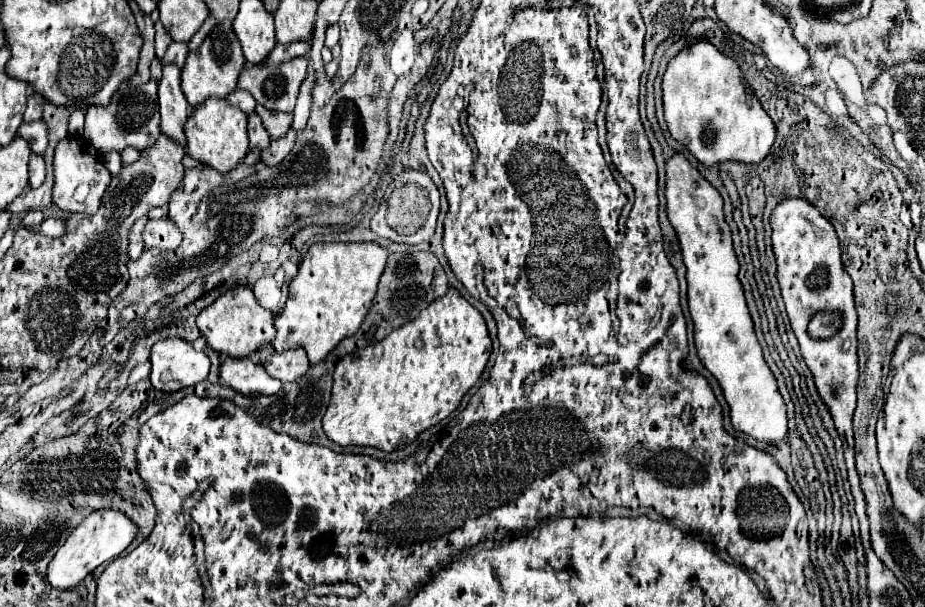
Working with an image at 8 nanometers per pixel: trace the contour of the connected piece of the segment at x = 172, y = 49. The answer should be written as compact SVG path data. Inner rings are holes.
M174 41L174 43L168 47L168 51L166 51L164 59L162 59L162 65L166 65L166 63L176 63L178 67L182 67L184 61L186 61L186 55L188 55L188 45L180 45L180 43Z

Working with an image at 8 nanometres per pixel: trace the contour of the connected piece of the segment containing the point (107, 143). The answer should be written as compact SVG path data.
M150 79L142 87L126 87L122 85L116 91L116 97L102 107L92 105L86 113L86 125L84 125L84 137L88 143L92 143L100 153L110 151L124 151L126 147L136 147L140 151L152 147L160 135L160 113L158 113L158 97L156 97L156 81Z

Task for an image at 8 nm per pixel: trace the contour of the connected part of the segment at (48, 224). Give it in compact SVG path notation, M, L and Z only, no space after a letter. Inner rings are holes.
M48 217L40 227L30 227L32 233L42 233L48 237L60 237L66 233L66 219L62 217Z

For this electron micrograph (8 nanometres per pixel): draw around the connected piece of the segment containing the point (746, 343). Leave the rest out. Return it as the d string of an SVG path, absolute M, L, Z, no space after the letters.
M674 153L666 161L666 201L668 201L668 219L678 235L682 257L686 263L686 279L688 279L688 305L690 315L694 321L694 345L698 351L700 361L704 367L716 377L716 381L722 387L722 393L726 397L726 403L730 405L730 417L736 431L748 433L758 441L784 441L788 435L788 421L786 421L786 405L778 391L776 377L772 375L770 367L766 365L762 357L762 347L756 339L752 317L746 307L744 289L738 279L738 259L732 247L732 233L730 227L724 221L722 213L722 197L720 193L700 175L696 167L688 163L688 159L682 153Z

